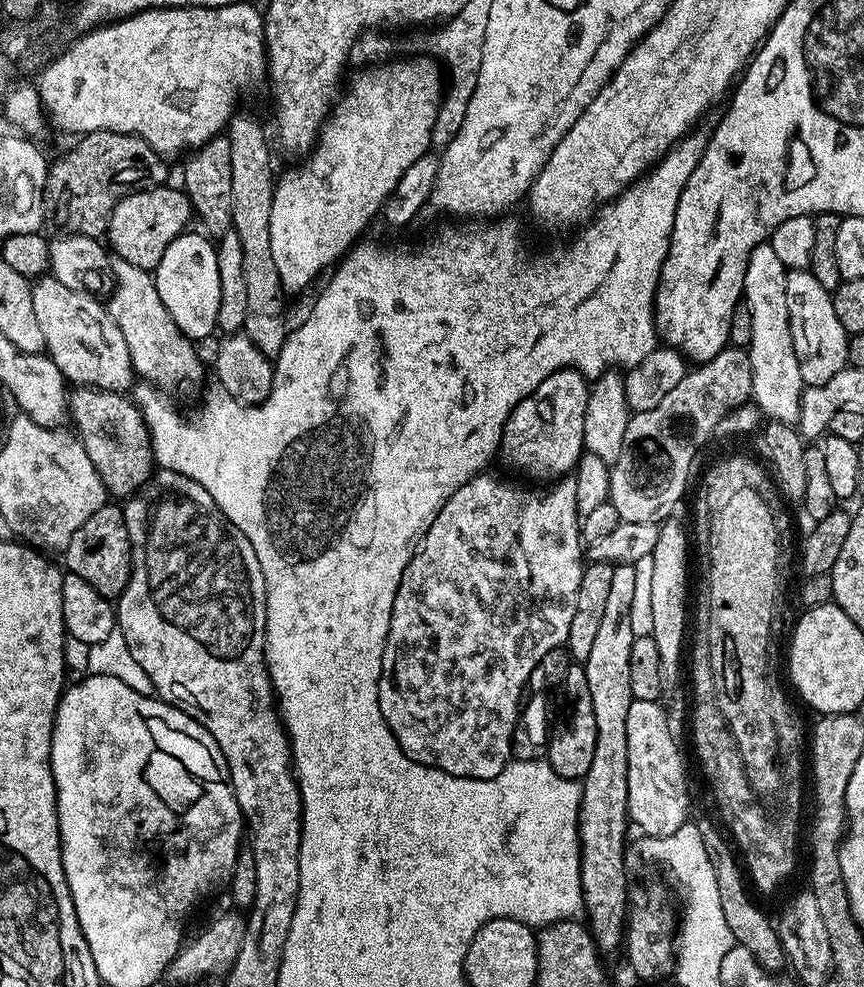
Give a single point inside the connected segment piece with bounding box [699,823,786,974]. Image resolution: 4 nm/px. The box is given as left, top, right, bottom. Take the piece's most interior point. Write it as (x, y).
(749, 926)

